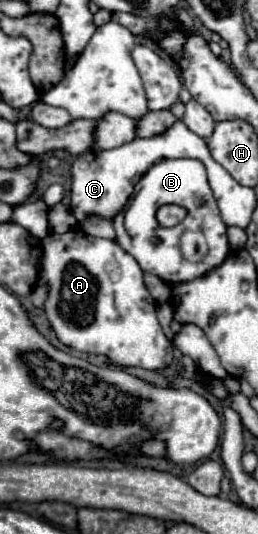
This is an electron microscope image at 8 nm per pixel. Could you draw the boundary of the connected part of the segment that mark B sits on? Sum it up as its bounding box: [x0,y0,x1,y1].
[112,159,228,285]

